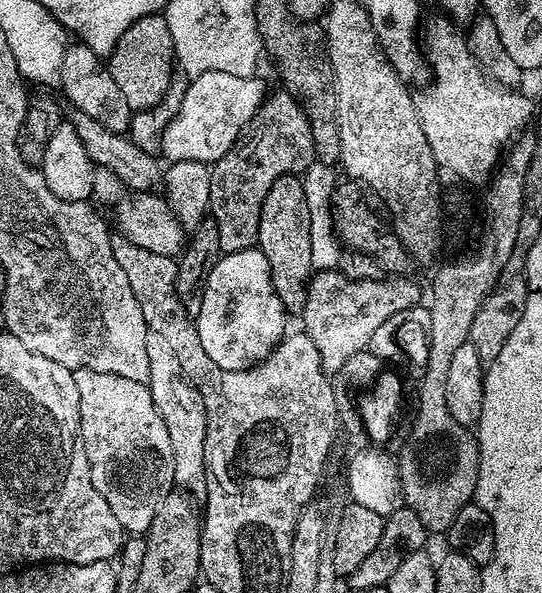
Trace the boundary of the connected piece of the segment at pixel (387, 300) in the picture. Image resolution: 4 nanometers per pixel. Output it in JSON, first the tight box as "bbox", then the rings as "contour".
{"bbox":[300,268,424,375],"contour":[[[337,268],[315,272],[306,287],[306,302],[300,314],[301,328],[316,343],[320,351],[320,363],[328,375],[338,375],[352,355],[367,348],[382,333],[384,323],[396,315],[396,311],[408,311],[423,300],[424,293],[417,289],[406,275],[386,275],[379,280],[353,281]]]}

